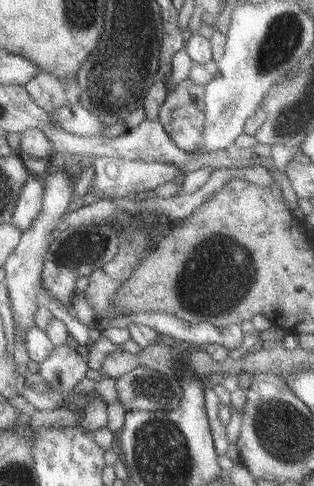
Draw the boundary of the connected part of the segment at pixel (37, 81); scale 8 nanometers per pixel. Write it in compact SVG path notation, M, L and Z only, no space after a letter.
M36 72L26 84L22 84L28 98L39 106L46 114L62 108L77 104L78 92L74 78L56 78L46 72Z

